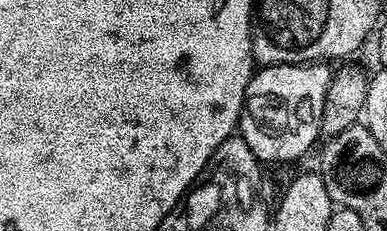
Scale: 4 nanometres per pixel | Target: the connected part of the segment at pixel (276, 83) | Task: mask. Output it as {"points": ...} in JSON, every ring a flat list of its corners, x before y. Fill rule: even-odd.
{"points":[[324,64,303,66,265,66,257,69,246,88,244,107,240,113,239,137,246,140,250,152,262,164,268,162,296,162,321,137,320,125,324,111,324,97,333,76,331,69]]}

